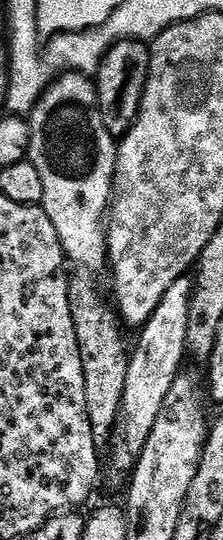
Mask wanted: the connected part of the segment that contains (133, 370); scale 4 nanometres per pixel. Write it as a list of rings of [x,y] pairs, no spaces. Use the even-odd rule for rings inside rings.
[[[184,275],[171,285],[167,289],[166,295],[164,295],[158,308],[151,316],[151,320],[141,329],[140,340],[136,346],[136,350],[131,353],[128,364],[128,376],[126,378],[125,395],[123,397],[121,415],[122,423],[120,426],[120,432],[122,428],[122,438],[126,446],[126,450],[129,454],[122,450],[116,456],[116,462],[120,466],[128,467],[131,465],[132,456],[138,456],[142,447],[145,446],[146,440],[150,436],[150,432],[153,431],[153,426],[157,422],[158,412],[161,411],[161,406],[165,402],[166,396],[170,392],[170,388],[173,387],[173,382],[177,378],[181,371],[182,360],[185,358],[188,352],[188,328],[189,328],[189,310],[192,307],[192,295],[195,291],[195,283],[189,275]]]

